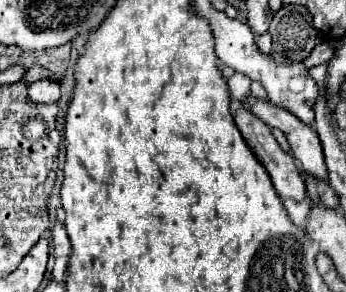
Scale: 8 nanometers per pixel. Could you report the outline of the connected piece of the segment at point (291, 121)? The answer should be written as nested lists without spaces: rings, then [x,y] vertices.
[[[247,95],[245,105],[253,115],[257,115],[261,121],[265,121],[269,127],[281,129],[293,149],[293,155],[301,161],[303,169],[317,177],[317,179],[327,179],[327,167],[323,161],[323,149],[319,135],[313,131],[311,125],[303,123],[297,119],[293,113],[287,109],[281,109],[269,101],[257,99],[253,95]]]

